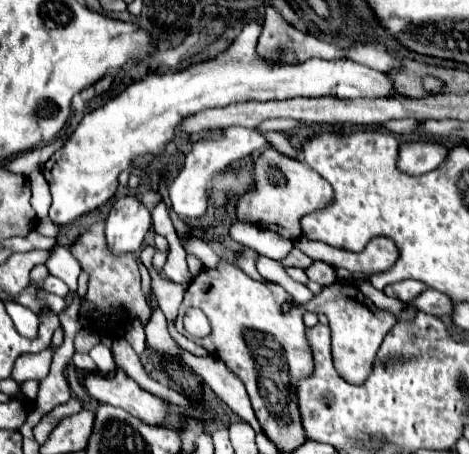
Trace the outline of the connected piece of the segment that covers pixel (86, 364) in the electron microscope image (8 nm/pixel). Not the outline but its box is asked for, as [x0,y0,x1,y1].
[73,353,99,373]

